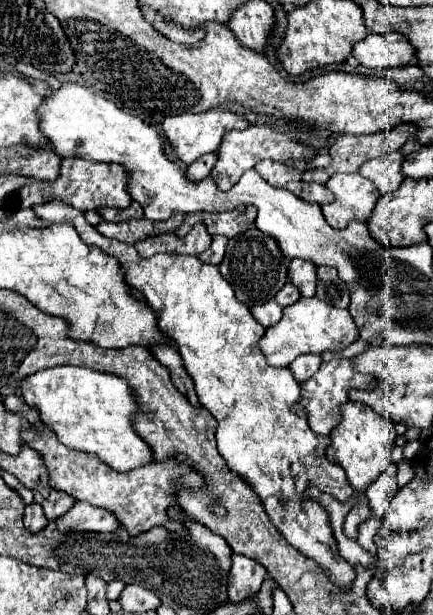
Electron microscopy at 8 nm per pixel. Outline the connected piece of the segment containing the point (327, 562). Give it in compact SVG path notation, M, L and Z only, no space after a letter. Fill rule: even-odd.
M61 200L35 206L35 214L39 218L51 218L49 222L71 224L87 246L115 256L119 264L125 266L127 284L141 290L147 304L157 310L159 328L175 342L195 382L199 402L217 420L217 450L225 458L229 470L237 472L259 494L269 520L281 536L301 554L319 562L335 586L349 590L355 580L355 568L341 560L337 552L327 510L307 498L305 490L317 486L339 502L351 502L343 530L345 536L353 540L359 534L359 524L373 516L369 500L363 492L349 486L341 466L325 458L329 436L313 434L305 411L291 410L291 404L299 400L299 384L289 368L267 364L257 346L265 328L251 316L249 308L235 298L233 288L219 274L217 266L201 264L197 256L179 254L141 258L135 246L105 238L85 220L81 210Z

